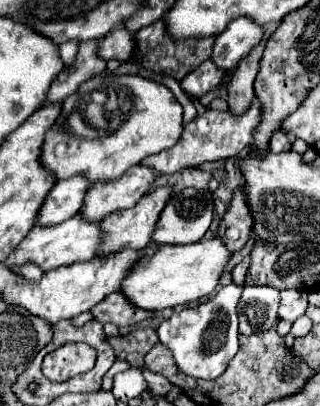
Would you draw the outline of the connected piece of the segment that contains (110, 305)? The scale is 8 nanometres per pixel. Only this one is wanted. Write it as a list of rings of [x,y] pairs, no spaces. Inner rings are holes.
[[[114,293],[108,295],[102,303],[98,303],[96,307],[90,309],[94,319],[98,319],[100,323],[114,323],[118,327],[126,327],[126,325],[136,325],[144,319],[152,319],[154,313],[152,311],[144,311],[136,305],[132,305],[126,295],[122,293]]]

